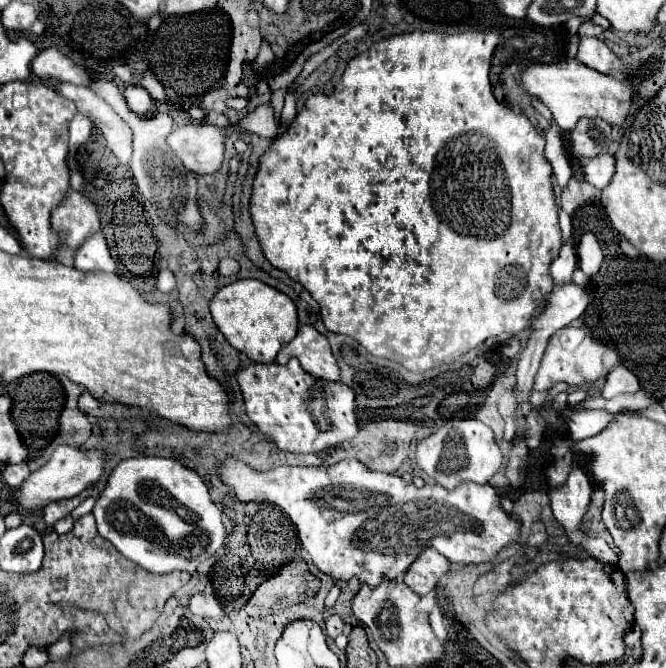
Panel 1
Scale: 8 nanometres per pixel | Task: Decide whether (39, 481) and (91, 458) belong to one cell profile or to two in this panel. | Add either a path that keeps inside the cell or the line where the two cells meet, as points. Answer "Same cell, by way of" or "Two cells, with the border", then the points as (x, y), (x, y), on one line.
Same cell, by way of (82, 462), (95, 462)

